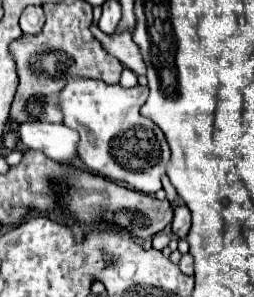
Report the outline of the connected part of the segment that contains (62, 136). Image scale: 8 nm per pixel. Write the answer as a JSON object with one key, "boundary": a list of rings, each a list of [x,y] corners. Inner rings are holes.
{"boundary":[[[21,123],[17,129],[19,143],[25,149],[37,149],[43,151],[53,161],[69,161],[77,155],[77,143],[79,137],[73,129],[65,125],[53,125],[53,123]]]}

